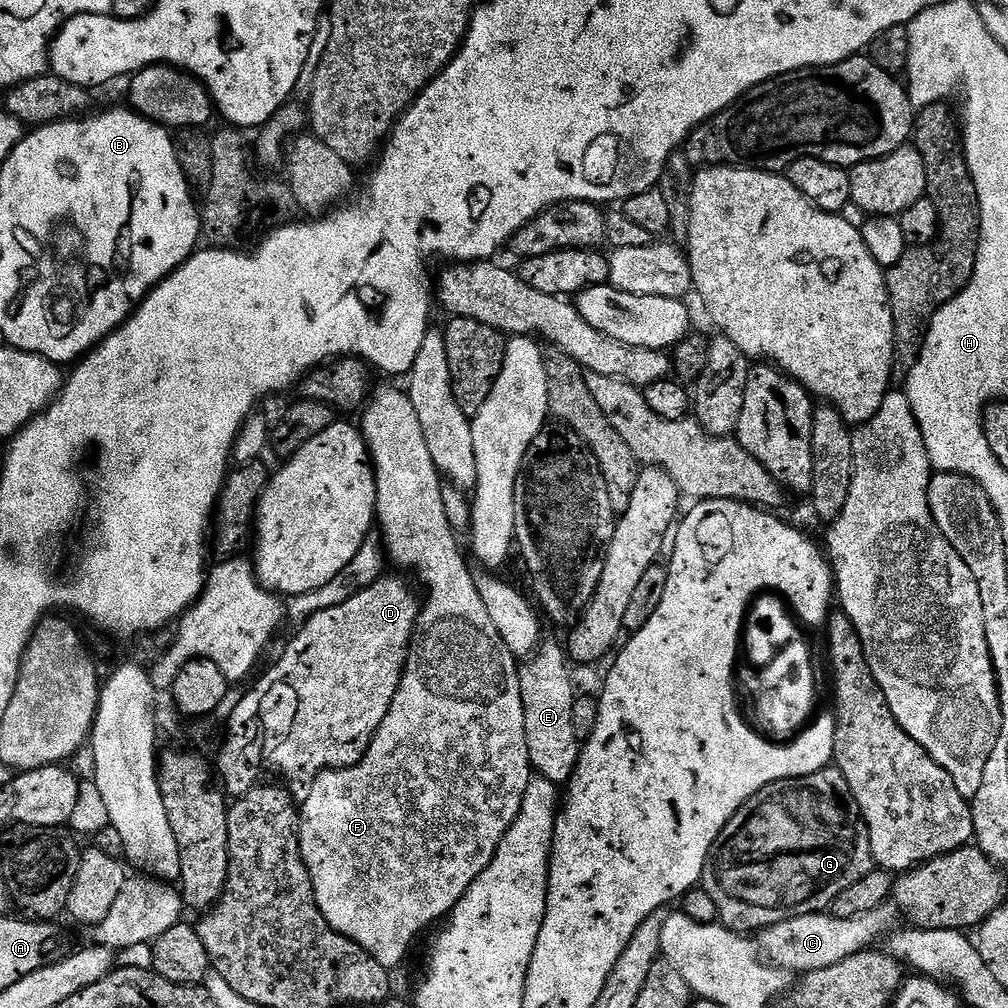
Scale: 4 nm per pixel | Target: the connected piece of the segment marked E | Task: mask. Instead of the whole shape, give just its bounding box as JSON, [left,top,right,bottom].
[520,639,582,786]

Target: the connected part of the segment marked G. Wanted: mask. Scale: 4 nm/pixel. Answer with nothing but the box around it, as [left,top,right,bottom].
[702,766,874,934]

